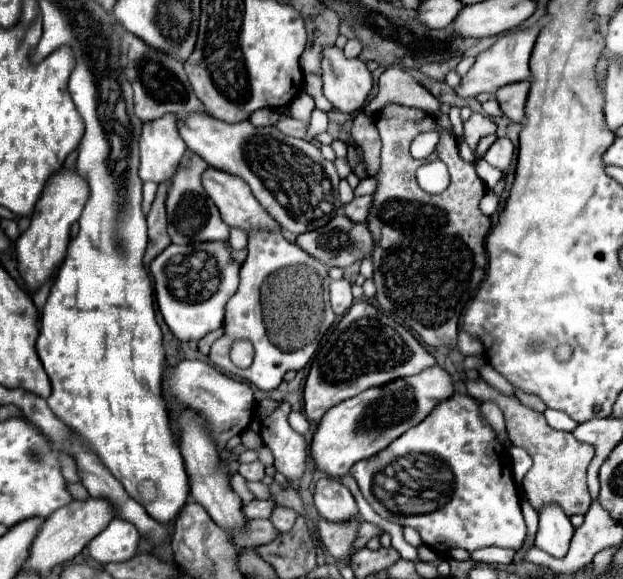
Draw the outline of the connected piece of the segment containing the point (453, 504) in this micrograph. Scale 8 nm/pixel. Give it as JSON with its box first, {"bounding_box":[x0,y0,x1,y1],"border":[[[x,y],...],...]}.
{"bounding_box":[350,394,526,554],"border":[[[454,394],[440,402],[426,420],[404,432],[388,448],[354,464],[350,470],[360,492],[382,518],[418,530],[422,542],[438,554],[446,554],[452,548],[474,552],[486,546],[518,550],[526,538],[526,524],[520,510],[520,494],[512,478],[508,448],[494,440],[494,430],[482,420],[478,408],[480,404],[474,398]]]}

